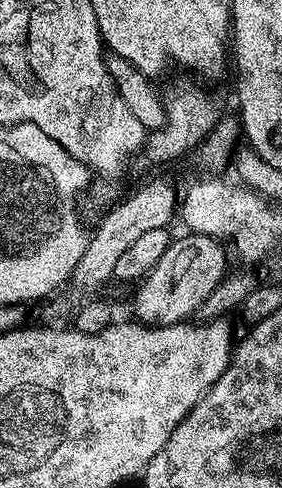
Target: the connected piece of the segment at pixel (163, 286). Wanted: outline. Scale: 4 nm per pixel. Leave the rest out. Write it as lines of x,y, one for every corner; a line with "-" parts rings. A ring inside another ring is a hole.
190,233
171,240
168,251
160,255
160,263
142,278
134,293
133,316
143,325
177,325
193,318
200,303
207,299
228,273
223,242

